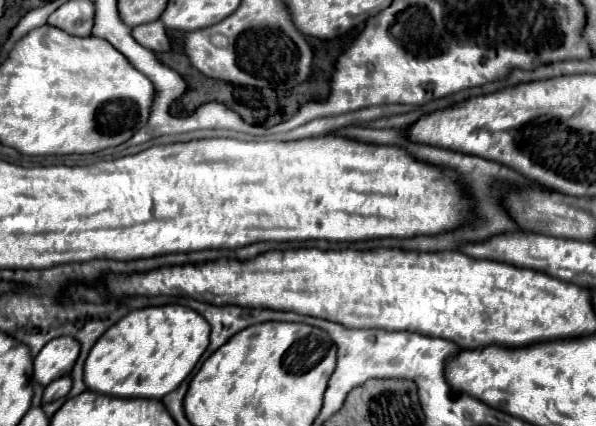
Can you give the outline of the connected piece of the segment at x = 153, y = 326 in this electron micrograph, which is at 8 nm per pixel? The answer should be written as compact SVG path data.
M181 304L133 310L113 324L91 348L85 360L85 386L91 392L119 398L163 398L195 368L209 346L209 324Z

